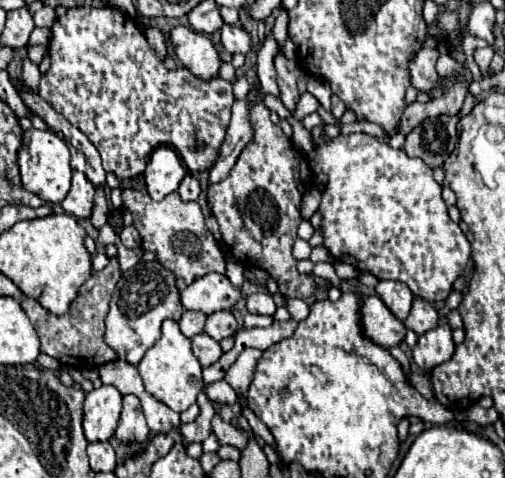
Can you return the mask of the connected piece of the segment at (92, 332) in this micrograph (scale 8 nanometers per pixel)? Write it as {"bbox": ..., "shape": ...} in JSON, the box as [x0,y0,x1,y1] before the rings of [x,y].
{"bbox":[22,259,120,369],"shape":[[[110,259],[110,263],[102,271],[92,273],[92,277],[80,287],[78,297],[72,301],[68,313],[64,313],[64,315],[54,315],[50,311],[46,311],[36,299],[24,297],[22,309],[28,315],[32,327],[36,329],[36,333],[40,337],[40,343],[42,343],[40,351],[58,359],[62,365],[76,367],[76,369],[94,365],[94,359],[96,359],[96,367],[104,365],[108,361],[114,361],[116,353],[104,343],[104,319],[108,315],[108,303],[116,289],[118,279],[120,279],[118,259]]]}

